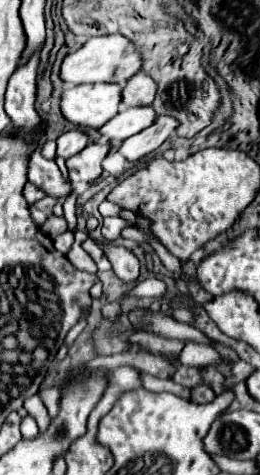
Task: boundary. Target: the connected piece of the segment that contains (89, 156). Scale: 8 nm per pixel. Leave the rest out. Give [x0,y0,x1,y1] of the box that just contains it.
[66,143,110,183]

